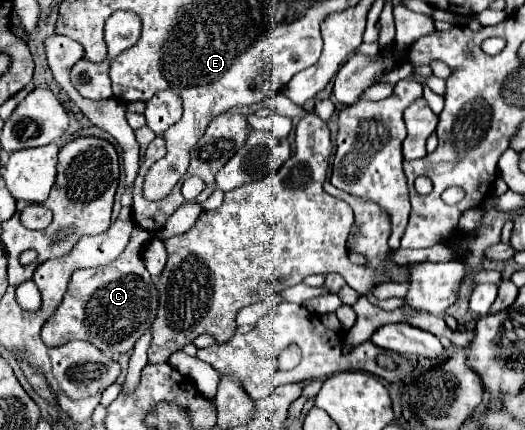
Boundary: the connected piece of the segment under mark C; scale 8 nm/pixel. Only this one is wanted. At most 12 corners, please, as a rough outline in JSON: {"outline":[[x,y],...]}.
{"outline":[[135,226],[115,262],[73,272],[41,330],[111,354],[151,328],[159,294]]}

